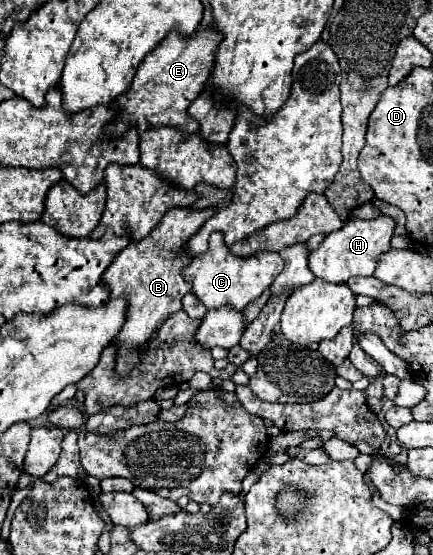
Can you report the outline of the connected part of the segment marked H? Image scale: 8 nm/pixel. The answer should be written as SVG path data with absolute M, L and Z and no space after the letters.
M380 215L370 221L352 217L340 231L326 235L320 247L308 255L308 267L316 277L330 283L346 283L350 277L356 277L356 275L368 277L374 273L378 257L392 249L390 239L394 235L394 227L396 223L386 215Z

